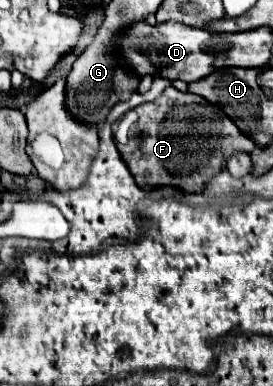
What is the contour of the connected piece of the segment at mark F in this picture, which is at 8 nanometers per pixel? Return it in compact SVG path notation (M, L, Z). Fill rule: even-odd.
M172 85L166 87L156 101L142 103L134 111L138 119L130 127L128 145L118 145L118 151L142 187L172 185L184 191L198 191L212 175L224 169L230 153L252 153L256 147L218 105L204 97L182 93Z

